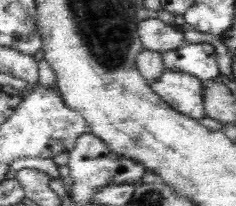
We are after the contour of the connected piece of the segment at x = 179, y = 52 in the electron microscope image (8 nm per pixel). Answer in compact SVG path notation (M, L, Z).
M207 42L189 43L161 52L165 72L179 71L197 76L201 81L218 79L217 53Z

